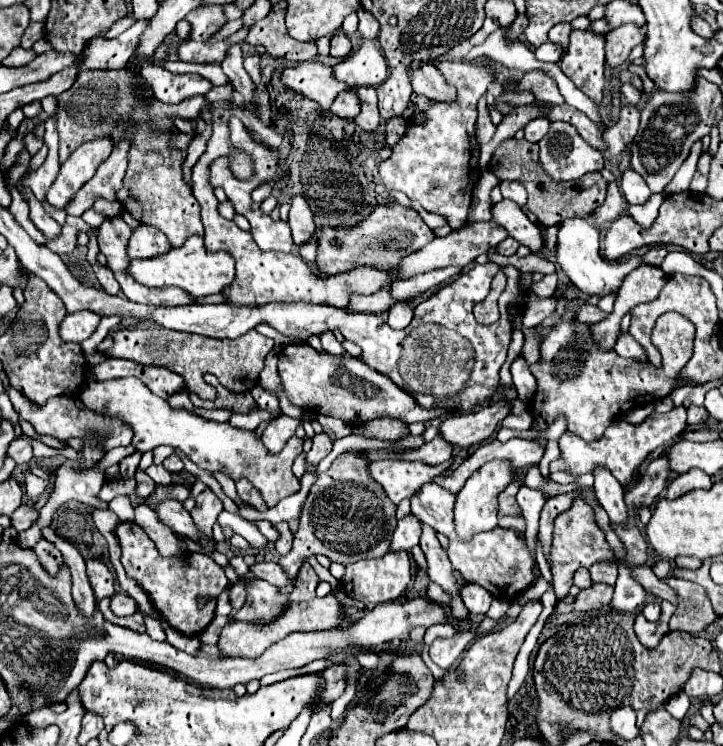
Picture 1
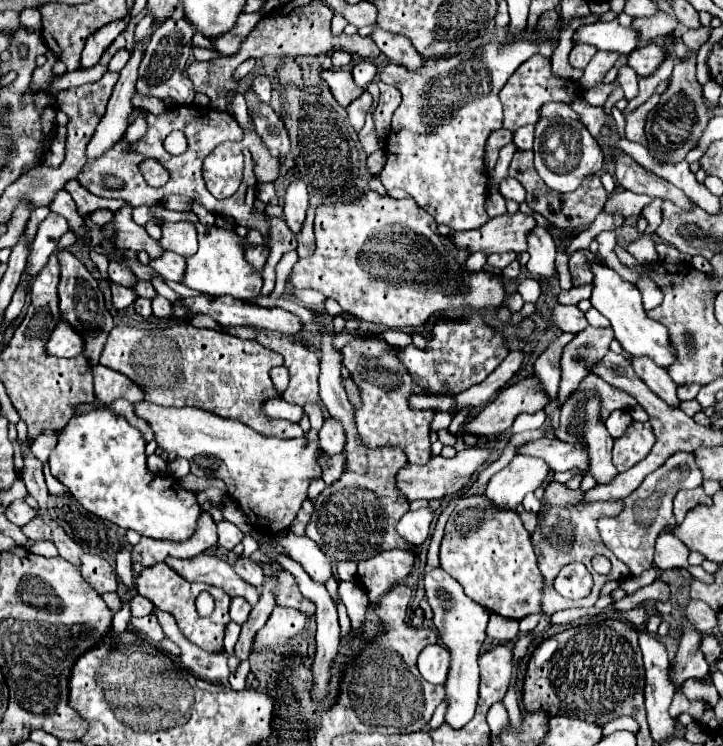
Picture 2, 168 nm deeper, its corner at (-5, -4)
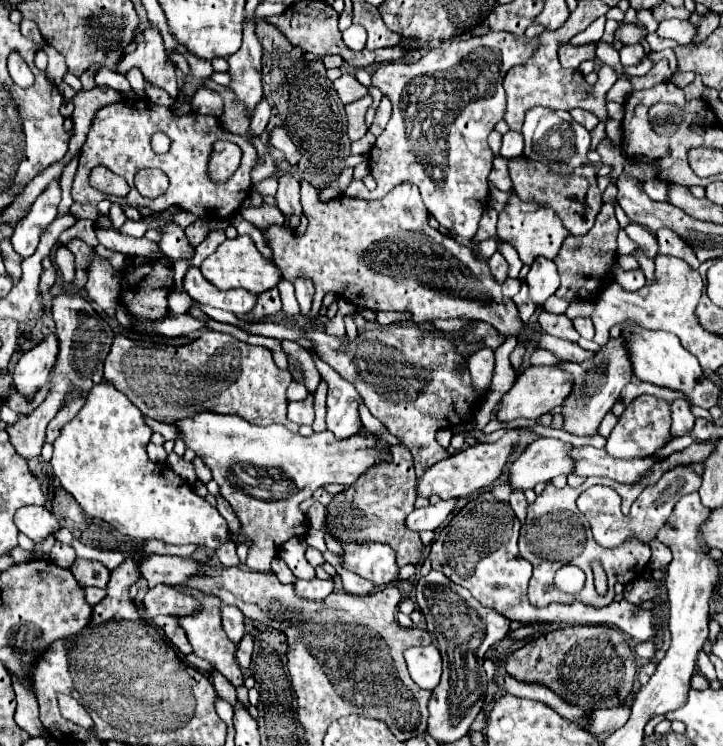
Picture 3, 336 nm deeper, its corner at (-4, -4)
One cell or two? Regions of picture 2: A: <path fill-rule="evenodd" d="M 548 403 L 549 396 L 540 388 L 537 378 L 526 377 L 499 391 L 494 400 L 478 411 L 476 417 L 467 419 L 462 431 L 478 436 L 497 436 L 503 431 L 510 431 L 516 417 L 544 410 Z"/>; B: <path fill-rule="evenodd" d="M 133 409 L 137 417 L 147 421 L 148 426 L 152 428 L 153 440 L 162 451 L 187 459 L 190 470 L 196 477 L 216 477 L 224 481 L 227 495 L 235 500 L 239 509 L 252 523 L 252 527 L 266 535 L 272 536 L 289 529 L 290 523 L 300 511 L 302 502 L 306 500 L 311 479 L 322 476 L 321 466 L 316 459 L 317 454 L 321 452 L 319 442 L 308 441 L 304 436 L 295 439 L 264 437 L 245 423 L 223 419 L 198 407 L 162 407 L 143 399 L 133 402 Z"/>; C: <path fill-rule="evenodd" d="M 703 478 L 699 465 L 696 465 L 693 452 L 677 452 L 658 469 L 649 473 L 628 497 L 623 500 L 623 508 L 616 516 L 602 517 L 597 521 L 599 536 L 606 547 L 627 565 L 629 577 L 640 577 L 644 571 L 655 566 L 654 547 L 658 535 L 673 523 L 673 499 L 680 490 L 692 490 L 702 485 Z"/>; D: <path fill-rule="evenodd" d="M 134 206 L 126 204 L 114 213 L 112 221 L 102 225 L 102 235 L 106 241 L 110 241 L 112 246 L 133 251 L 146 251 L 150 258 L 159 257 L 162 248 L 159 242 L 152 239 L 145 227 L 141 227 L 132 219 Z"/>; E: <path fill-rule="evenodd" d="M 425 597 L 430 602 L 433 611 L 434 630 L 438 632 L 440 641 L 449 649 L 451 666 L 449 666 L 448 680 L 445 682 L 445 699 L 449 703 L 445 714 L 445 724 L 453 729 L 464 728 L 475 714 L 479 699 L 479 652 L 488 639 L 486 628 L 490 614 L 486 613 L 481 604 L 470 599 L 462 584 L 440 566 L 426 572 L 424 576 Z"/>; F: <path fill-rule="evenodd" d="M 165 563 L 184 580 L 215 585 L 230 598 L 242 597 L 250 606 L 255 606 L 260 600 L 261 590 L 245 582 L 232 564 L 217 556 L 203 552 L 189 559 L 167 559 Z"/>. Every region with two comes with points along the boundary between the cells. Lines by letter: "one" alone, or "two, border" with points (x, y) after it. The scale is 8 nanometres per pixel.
A: one
B: one
C: one
D: one
E: one
F: one

